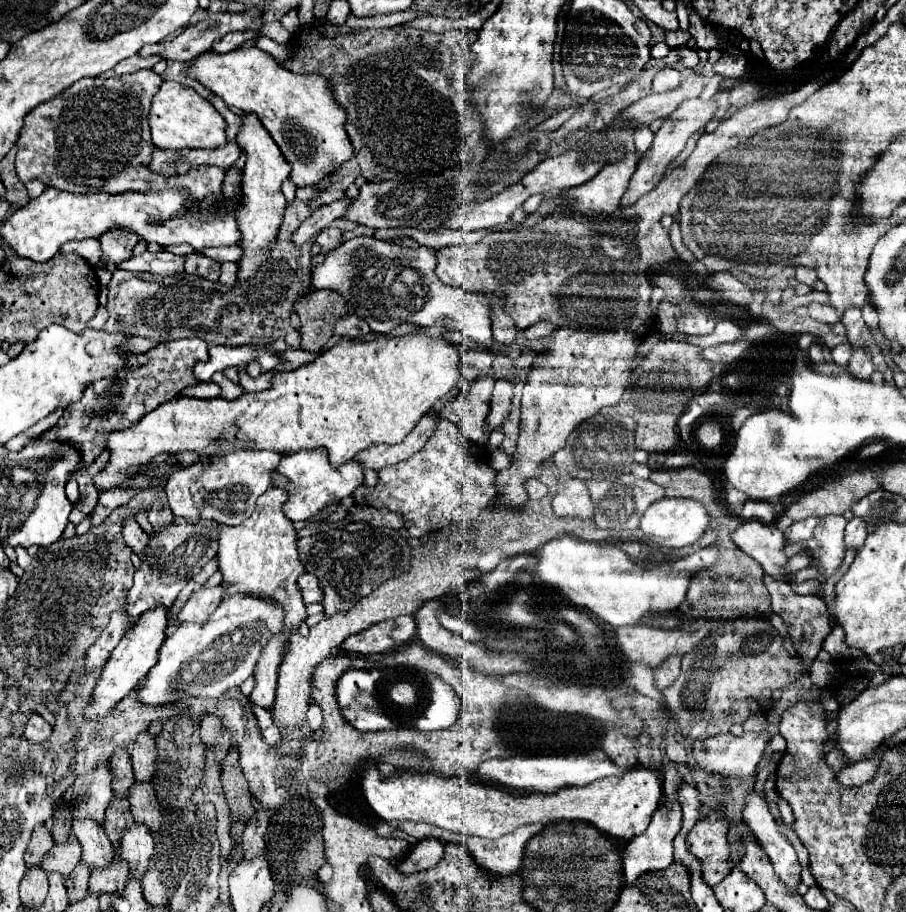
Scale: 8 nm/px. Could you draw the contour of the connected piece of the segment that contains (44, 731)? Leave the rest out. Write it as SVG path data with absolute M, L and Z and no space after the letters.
M40 714L30 716L30 720L26 724L26 730L24 730L24 738L30 744L42 744L42 742L46 742L50 738L50 734L52 734L52 728Z

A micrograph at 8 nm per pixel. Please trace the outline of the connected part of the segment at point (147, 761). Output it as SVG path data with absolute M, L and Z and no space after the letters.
M150 732L140 734L140 742L136 742L136 746L132 748L130 760L134 768L134 780L150 782L154 774L154 760L156 760L156 744Z

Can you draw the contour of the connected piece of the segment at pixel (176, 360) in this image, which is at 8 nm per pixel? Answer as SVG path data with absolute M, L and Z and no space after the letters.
M200 338L170 340L158 344L156 348L144 354L128 354L126 368L122 372L96 380L92 386L86 386L82 398L68 406L68 414L62 416L62 420L54 426L54 438L80 450L82 460L78 468L90 466L98 458L98 452L84 452L84 428L96 432L112 432L120 430L124 426L124 420L138 422L152 408L176 398L184 388L198 384L198 380L192 378L192 368L198 362L206 360L208 346Z

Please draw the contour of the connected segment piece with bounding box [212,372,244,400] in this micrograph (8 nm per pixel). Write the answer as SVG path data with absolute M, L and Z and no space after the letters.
M220 372L220 374L214 374L214 376L212 376L212 382L218 382L218 386L222 388L222 398L232 400L232 398L238 398L240 394L244 394L244 390L240 388L240 384L230 382L222 372Z

